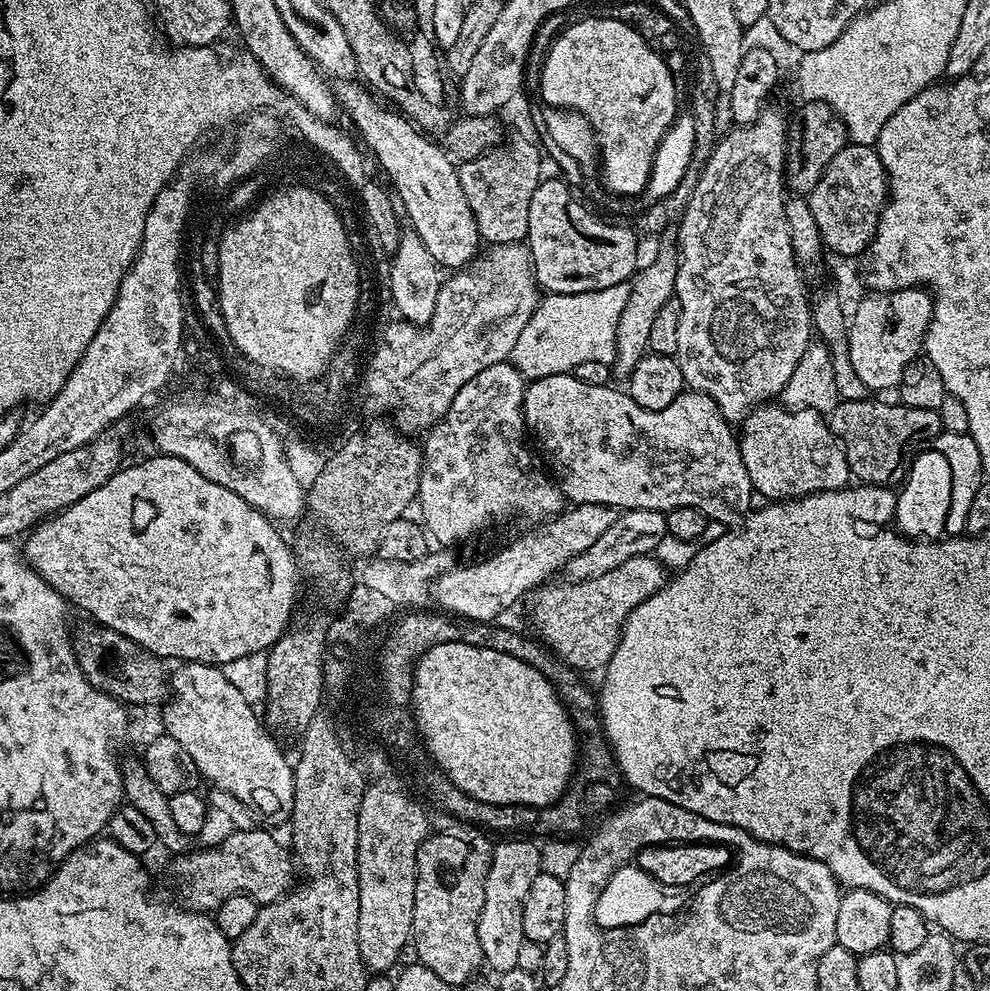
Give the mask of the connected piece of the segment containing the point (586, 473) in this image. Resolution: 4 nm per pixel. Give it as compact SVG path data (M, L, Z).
M573 373L562 375L546 375L541 379L531 381L524 392L524 421L527 429L534 432L541 448L546 452L546 460L552 468L557 487L563 493L565 499L573 505L596 504L611 506L617 510L632 511L634 509L654 510L655 512L668 513L672 509L680 509L682 506L697 508L713 523L720 523L728 528L741 523L744 517L751 511L754 489L746 474L745 463L742 462L739 439L733 434L731 423L721 414L717 403L708 395L701 392L685 390L670 404L660 411L647 411L638 406L632 396L625 391L612 388L611 385L593 386L577 380Z

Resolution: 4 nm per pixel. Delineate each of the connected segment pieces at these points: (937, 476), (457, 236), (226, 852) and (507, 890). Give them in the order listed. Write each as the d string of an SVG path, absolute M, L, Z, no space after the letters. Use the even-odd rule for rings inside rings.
M934 448L921 449L912 460L908 474L897 493L895 527L909 539L939 539L944 533L951 495L950 462Z
M348 82L341 88L344 89L339 89L339 103L343 111L345 108L352 115L352 124L360 131L359 139L368 143L389 182L396 187L399 207L404 216L408 215L411 231L418 234L441 269L459 270L471 264L481 251L482 241L470 202L462 194L460 173L453 157L439 143L431 144L431 139L407 116L396 110L387 112L363 83Z
M257 826L244 831L235 830L217 845L200 846L197 852L189 850L172 860L172 868L176 871L176 888L180 891L179 899L185 909L212 914L218 905L226 902L226 898L239 895L254 898L257 904L263 906L273 904L292 891L298 876L293 853L285 845L284 849L262 828Z
M504 840L493 847L490 870L486 874L486 898L478 918L478 942L482 946L484 964L492 967L496 974L518 968L518 953L524 941L522 914L526 906L526 894L530 894L530 886L540 871L540 849L536 844L532 845L528 840Z

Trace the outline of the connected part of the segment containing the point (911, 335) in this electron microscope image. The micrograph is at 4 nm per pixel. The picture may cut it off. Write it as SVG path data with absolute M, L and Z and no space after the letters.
M900 288L897 292L868 294L856 313L851 313L846 328L850 362L867 388L895 389L899 385L902 370L921 355L924 335L932 321L932 302L933 297L923 288Z

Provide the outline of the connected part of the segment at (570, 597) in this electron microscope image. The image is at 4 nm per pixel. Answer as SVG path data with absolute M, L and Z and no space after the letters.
M649 554L630 558L622 562L622 566L610 570L604 576L596 576L593 580L572 580L567 582L568 584L556 584L553 588L545 587L540 592L545 591L540 596L540 609L536 612L536 620L540 623L539 639L552 649L554 655L565 660L577 672L589 674L588 672L598 671L599 673L607 669L612 660L614 650L620 641L620 634L624 631L626 618L630 618L630 614L635 608L642 606L642 602L646 602L658 590L662 590L669 579L669 573L664 565L655 555Z

